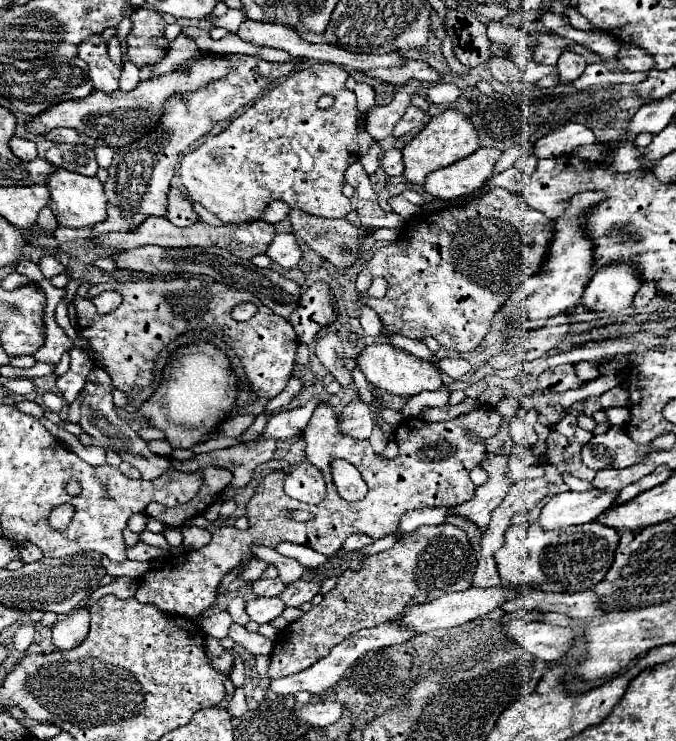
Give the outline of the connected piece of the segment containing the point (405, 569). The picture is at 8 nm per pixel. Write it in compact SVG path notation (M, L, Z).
M442 523L418 527L414 533L406 533L392 549L366 557L364 571L344 571L320 605L290 623L282 635L278 633L268 671L270 679L308 669L348 635L398 619L410 605L420 605L446 593L470 589L474 571L476 555L472 553L470 541L462 529Z

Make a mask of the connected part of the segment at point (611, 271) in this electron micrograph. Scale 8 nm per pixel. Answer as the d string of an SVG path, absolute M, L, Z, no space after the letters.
M618 261L594 273L582 295L580 305L586 311L596 311L604 313L602 317L612 317L632 305L632 299L638 289L640 279L636 275L634 265Z

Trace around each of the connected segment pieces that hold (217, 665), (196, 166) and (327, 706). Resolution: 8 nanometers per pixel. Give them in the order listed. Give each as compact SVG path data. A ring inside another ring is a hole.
M224 651L222 657L212 657L212 655L208 655L208 659L210 659L210 665L212 665L218 673L230 675L230 671L232 671L232 661L234 661L234 657L230 655L230 651Z
M314 63L310 65L310 69L302 69L302 71L296 71L292 73L284 83L280 83L278 87L270 89L262 99L258 99L250 109L246 109L238 119L234 119L234 123L222 131L220 135L214 135L214 137L208 137L208 141L204 141L198 149L194 149L192 153L188 153L182 163L180 163L180 179L182 179L182 185L186 187L188 191L188 197L196 203L200 203L204 209L208 209L210 213L218 215L224 223L248 223L248 221L256 221L264 207L272 201L284 201L286 205L290 205L290 209L298 209L298 211L304 211L304 213L310 213L310 215L316 215L316 217L346 217L350 213L350 199L346 199L342 195L342 185L344 185L344 171L358 161L358 127L364 125L364 115L360 113L360 109L356 107L358 101L356 101L356 95L352 91L348 91L344 87L344 81L348 79L348 71L340 65L334 65L334 63ZM322 95L332 95L334 97L334 105L328 107L328 109L320 109L318 107L318 99Z
M324 701L324 703L308 703L300 711L296 711L296 717L308 725L330 725L336 723L342 713L346 711L346 705L340 701Z

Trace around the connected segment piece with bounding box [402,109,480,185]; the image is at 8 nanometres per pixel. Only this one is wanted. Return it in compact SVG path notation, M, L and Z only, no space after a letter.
M446 109L444 113L434 115L430 119L430 123L402 149L404 165L406 165L404 177L410 183L422 185L428 173L442 169L442 167L448 167L448 165L472 155L478 147L480 147L480 139L478 139L478 131L474 129L474 125L460 111Z

